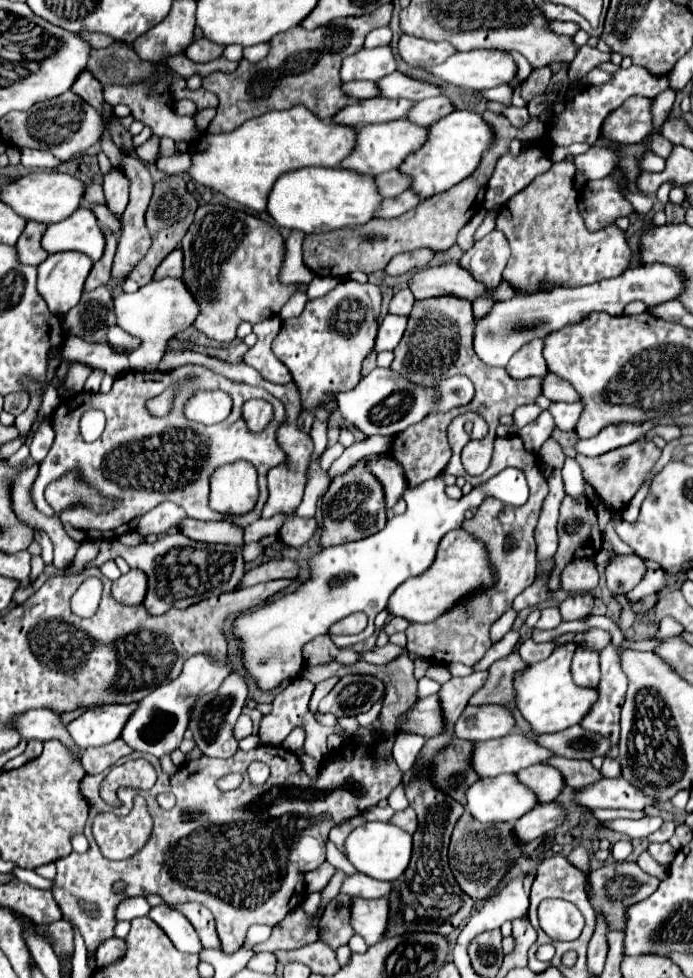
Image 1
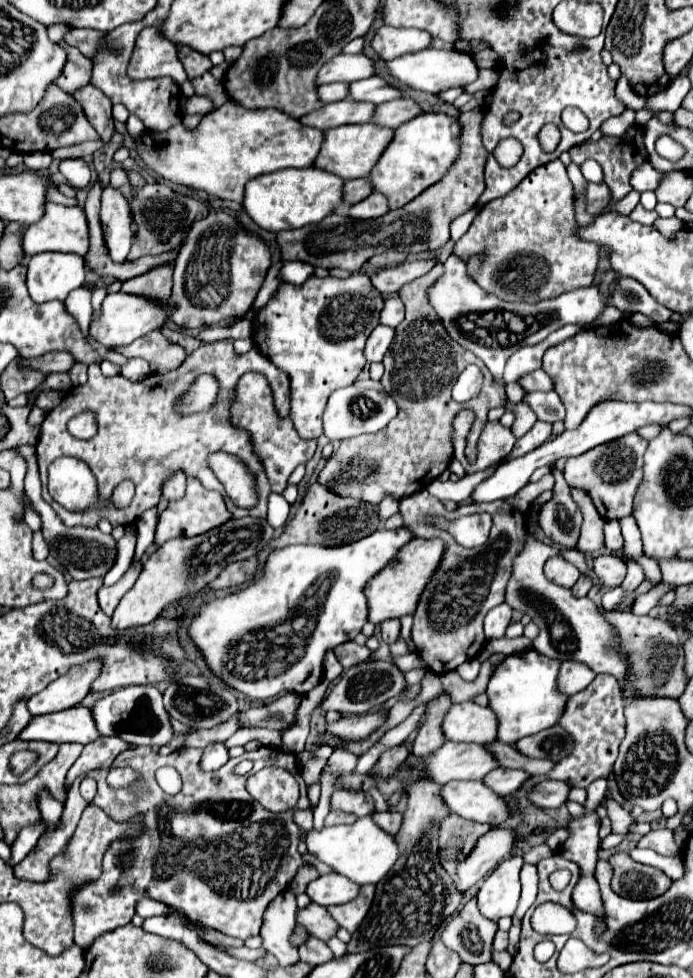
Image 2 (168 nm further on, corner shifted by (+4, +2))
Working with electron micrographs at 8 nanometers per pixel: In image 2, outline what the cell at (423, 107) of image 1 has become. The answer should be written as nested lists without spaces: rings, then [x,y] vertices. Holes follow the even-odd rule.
[[[399,98],[399,100],[391,100],[391,102],[383,102],[377,106],[373,122],[379,126],[387,126],[387,128],[399,128],[403,122],[409,122],[411,118],[415,118],[417,114],[421,114],[421,106],[411,100],[411,98]]]

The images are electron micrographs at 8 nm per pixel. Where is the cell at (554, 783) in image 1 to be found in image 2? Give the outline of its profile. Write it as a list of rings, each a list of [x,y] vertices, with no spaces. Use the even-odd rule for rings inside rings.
[[[497,768],[497,770],[491,770],[491,774],[487,774],[483,778],[483,782],[495,790],[497,794],[501,796],[509,796],[513,792],[517,792],[531,776],[525,772],[525,770],[503,770],[503,768]]]

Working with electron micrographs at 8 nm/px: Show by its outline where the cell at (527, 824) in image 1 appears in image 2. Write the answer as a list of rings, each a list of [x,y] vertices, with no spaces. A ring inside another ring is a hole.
[[[491,828],[479,838],[475,850],[459,864],[455,874],[455,884],[459,890],[467,892],[473,884],[485,878],[501,860],[505,860],[517,842],[517,832],[513,828]]]

